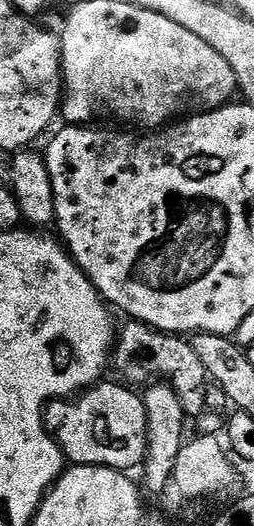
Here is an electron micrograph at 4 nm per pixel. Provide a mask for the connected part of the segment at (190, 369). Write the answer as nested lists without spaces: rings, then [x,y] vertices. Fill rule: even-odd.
[[[129,320],[126,323],[122,330],[120,327],[119,337],[111,351],[112,369],[117,369],[126,383],[137,388],[164,380],[179,396],[186,415],[200,416],[206,413],[205,393],[211,385],[211,379],[203,368],[203,363],[199,361],[199,356],[195,356],[192,341],[185,339],[184,342],[183,339],[172,338],[169,334],[156,334],[153,331],[156,329],[150,328],[144,322]]]

